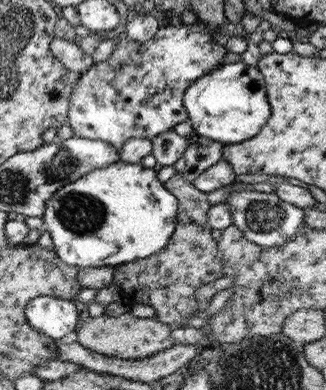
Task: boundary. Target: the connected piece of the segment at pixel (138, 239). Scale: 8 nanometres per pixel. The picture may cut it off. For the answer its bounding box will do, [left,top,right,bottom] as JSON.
[40,160,177,268]

